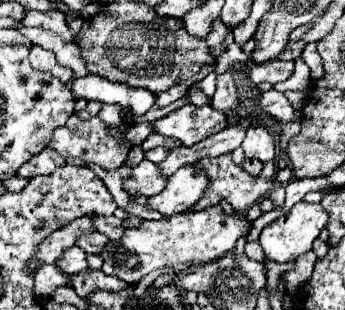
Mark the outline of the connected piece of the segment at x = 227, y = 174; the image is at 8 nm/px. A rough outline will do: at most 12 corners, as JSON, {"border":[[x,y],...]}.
{"border":[[230,154],[198,162],[210,186],[194,210],[226,198],[236,212],[248,210],[272,190],[274,162],[258,176]]}

